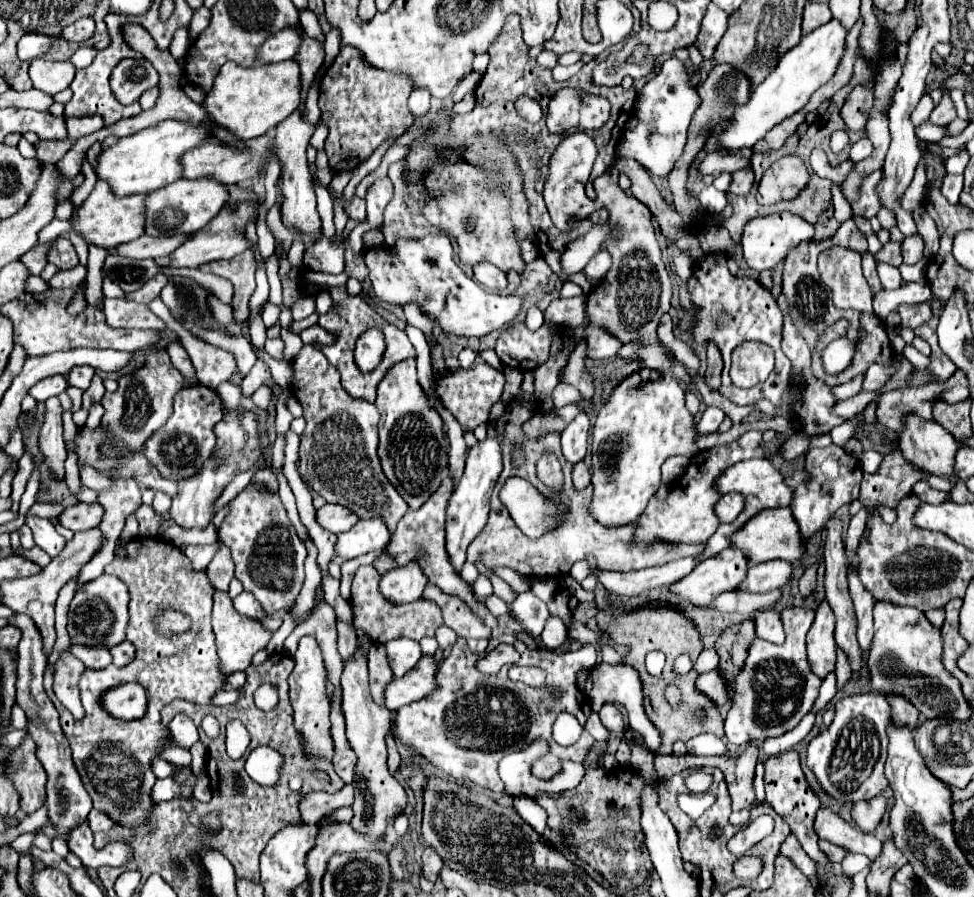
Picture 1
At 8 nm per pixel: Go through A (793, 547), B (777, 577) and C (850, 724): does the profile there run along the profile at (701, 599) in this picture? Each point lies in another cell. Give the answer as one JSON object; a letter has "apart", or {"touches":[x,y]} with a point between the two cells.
{"A":{"touches":[742,552]},"B":{"touches":[743,578]},"C":"apart"}

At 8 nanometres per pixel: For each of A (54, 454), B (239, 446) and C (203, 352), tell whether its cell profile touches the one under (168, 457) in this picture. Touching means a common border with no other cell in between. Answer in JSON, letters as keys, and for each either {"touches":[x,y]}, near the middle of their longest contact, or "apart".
{"A":"apart","B":{"touches":[212,453]},"C":{"touches":[206,385]}}

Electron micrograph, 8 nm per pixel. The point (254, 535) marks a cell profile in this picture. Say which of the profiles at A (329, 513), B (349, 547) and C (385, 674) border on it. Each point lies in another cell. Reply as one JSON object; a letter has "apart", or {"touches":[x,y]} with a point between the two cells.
{"A":"apart","B":"apart","C":"apart"}

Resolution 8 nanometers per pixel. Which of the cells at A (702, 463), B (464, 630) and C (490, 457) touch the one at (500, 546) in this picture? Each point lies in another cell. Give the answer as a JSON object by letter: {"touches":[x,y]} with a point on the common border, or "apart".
{"A":{"touches":[661,542]},"B":"apart","C":{"touches":[488,513]}}

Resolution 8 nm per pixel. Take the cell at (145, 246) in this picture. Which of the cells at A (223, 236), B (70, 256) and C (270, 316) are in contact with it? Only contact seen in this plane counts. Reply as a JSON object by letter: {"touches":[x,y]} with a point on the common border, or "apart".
{"A":{"touches":[173,250]},"B":"apart","C":"apart"}

